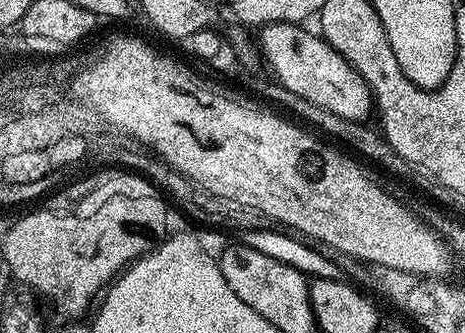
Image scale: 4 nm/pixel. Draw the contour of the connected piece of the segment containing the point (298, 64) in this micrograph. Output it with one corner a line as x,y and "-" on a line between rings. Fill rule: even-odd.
269,23
257,35
257,46
262,62
271,66
274,82
289,89
289,93
297,93
305,101
313,105
321,105
321,109
329,109
329,113
337,113
337,117
345,117
354,123
370,120
373,115
373,100
371,92
367,90
366,83
360,79
359,74
346,63
336,51
332,51
314,30
306,31
306,26
298,23

